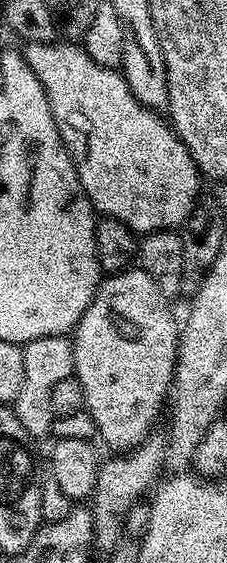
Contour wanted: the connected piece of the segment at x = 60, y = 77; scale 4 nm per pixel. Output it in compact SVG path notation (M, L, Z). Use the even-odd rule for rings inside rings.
M61 41L25 42L23 53L27 64L31 68L31 72L35 72L35 76L39 76L39 84L43 84L43 92L47 92L47 104L51 104L51 116L55 116L55 124L59 128L59 136L63 140L63 144L75 164L79 180L91 200L94 211L98 215L106 218L114 218L123 224L127 224L127 228L131 228L134 234L138 236L154 234L157 230L172 230L174 228L184 227L185 221L193 217L193 209L199 204L200 198L197 197L201 194L201 182L203 183L203 175L198 170L197 164L191 156L191 152L182 144L177 131L173 129L172 125L158 111L149 109L149 107L143 105L134 96L120 69L112 70L111 68L103 68L103 64L95 64L95 60L91 60L91 56L87 56L84 45L77 43L76 46L73 42Z

